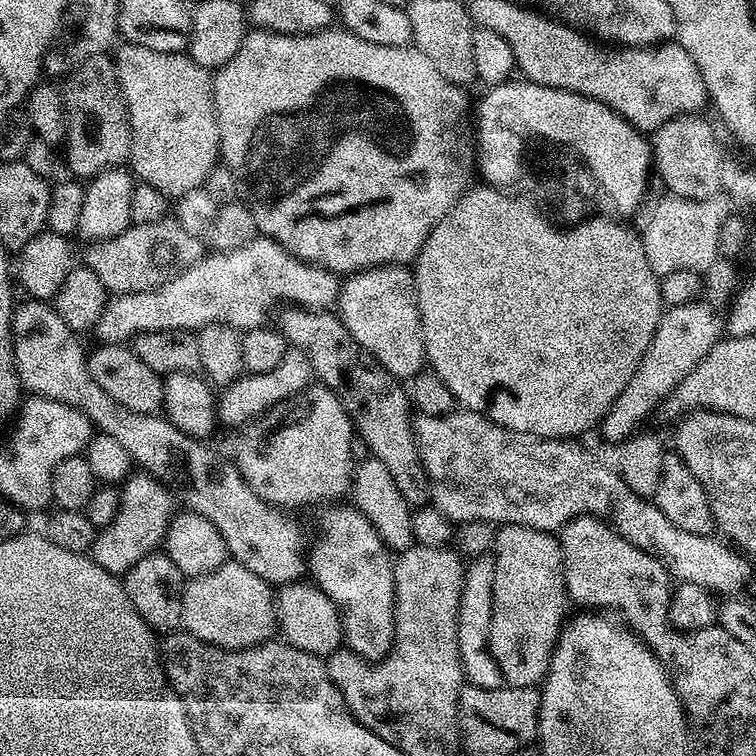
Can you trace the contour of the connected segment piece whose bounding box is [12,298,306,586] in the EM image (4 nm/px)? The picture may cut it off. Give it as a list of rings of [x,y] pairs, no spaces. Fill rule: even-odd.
[[[25,299],[25,304],[17,303],[12,314],[12,360],[16,363],[16,373],[21,385],[31,395],[45,396],[54,402],[66,402],[66,406],[74,406],[74,410],[82,410],[86,418],[90,418],[96,432],[110,434],[110,438],[118,441],[130,454],[133,465],[140,464],[145,473],[155,476],[162,481],[178,497],[185,509],[190,512],[202,514],[202,518],[210,518],[218,534],[222,534],[222,542],[226,542],[228,555],[235,563],[246,566],[250,574],[258,574],[258,578],[267,584],[279,586],[290,584],[301,579],[300,575],[306,572],[306,540],[300,537],[300,528],[291,520],[291,515],[285,514],[281,509],[268,504],[242,478],[236,469],[235,463],[224,456],[219,456],[212,448],[207,448],[203,439],[188,436],[178,430],[169,420],[160,414],[142,414],[126,410],[98,382],[90,378],[86,348],[80,345],[81,337],[73,332],[62,318],[58,318],[55,307],[42,300]]]

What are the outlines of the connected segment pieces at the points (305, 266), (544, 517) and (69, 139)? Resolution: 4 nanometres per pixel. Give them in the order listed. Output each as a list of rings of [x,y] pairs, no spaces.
[[[257,235],[238,250],[201,256],[198,263],[165,284],[144,292],[113,295],[96,322],[94,335],[100,344],[124,344],[142,332],[192,332],[208,324],[225,324],[237,330],[262,328],[269,323],[268,315],[279,300],[298,308],[335,309],[341,283],[337,273],[299,260],[269,236]]]
[[[457,410],[445,416],[417,415],[414,420],[414,427],[416,430],[416,445],[420,451],[420,461],[424,463],[424,469],[432,487],[431,503],[448,520],[459,522],[460,524],[465,524],[471,520],[488,520],[497,526],[525,524],[543,532],[555,533],[557,530],[563,528],[565,524],[570,523],[575,516],[596,516],[599,520],[605,520],[607,524],[612,525],[618,534],[622,534],[622,538],[626,538],[631,544],[638,546],[646,554],[657,556],[677,581],[694,582],[714,594],[740,594],[745,591],[746,585],[753,575],[752,568],[748,565],[750,563],[749,557],[743,551],[737,550],[731,543],[725,542],[723,539],[720,539],[721,541],[716,540],[717,537],[715,535],[703,536],[702,534],[689,534],[687,530],[678,530],[678,526],[674,526],[674,522],[670,522],[670,518],[666,518],[666,514],[662,514],[662,510],[657,504],[651,499],[634,494],[634,490],[630,490],[630,486],[626,486],[626,482],[621,478],[619,471],[615,467],[607,468],[590,449],[583,448],[580,442],[577,442],[575,439],[533,438],[524,435],[523,432],[512,432],[509,428],[498,426],[493,420],[486,418],[482,414],[467,410]]]
[[[108,52],[94,54],[67,73],[64,82],[66,130],[62,156],[68,159],[68,168],[72,171],[69,173],[76,178],[91,178],[107,168],[121,167],[129,159],[132,135],[128,129],[128,109],[116,82],[115,59]]]

